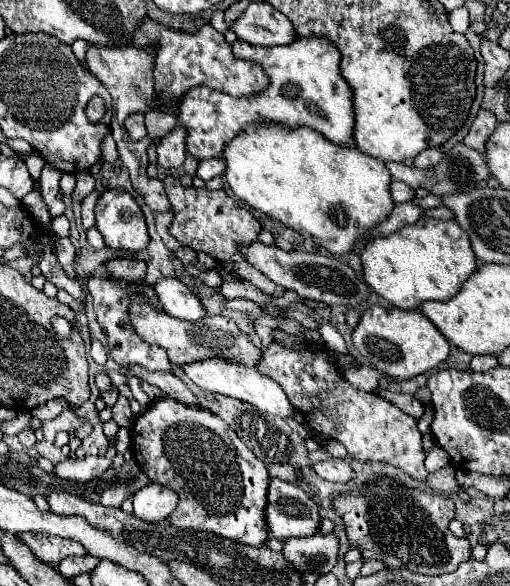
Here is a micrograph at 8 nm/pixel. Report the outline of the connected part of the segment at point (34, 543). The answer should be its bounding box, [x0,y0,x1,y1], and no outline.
[16,532,86,566]

